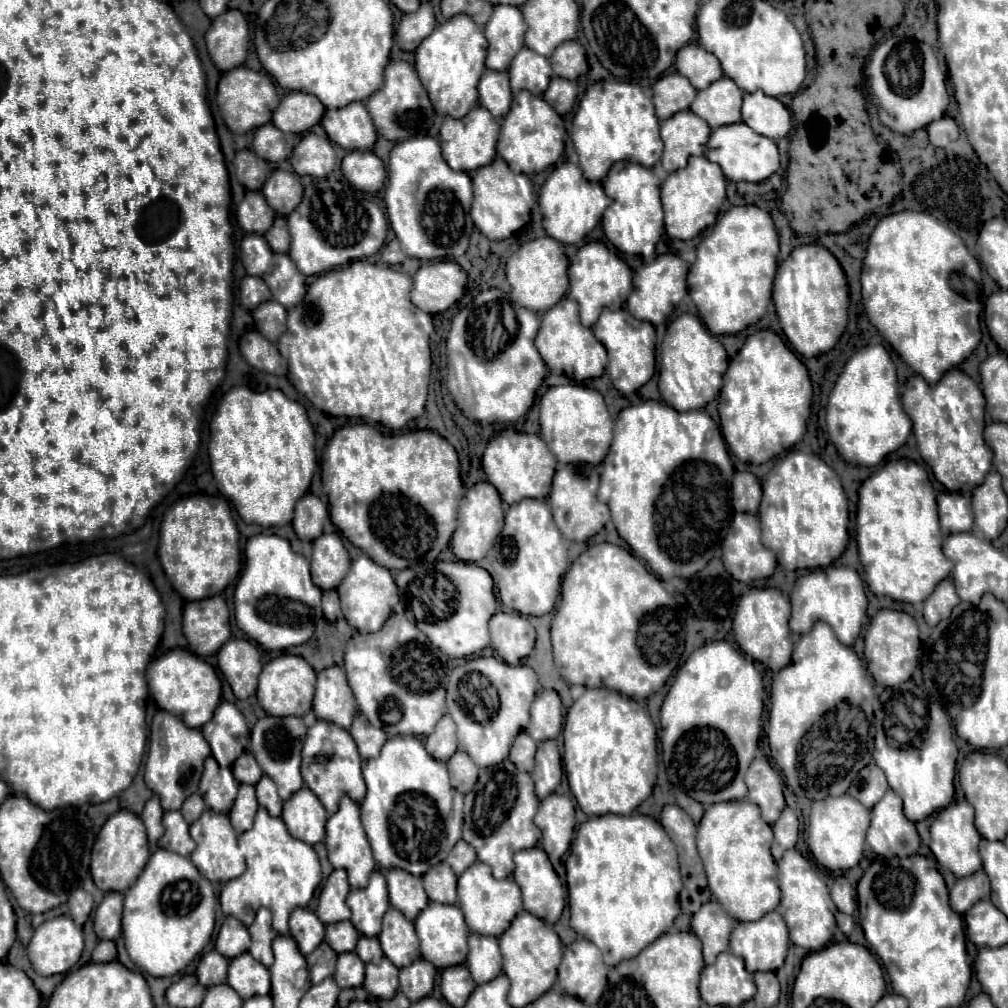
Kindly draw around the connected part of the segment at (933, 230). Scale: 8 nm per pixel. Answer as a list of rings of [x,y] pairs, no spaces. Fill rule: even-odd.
[[[926,212],[890,214],[868,238],[862,266],[866,314],[899,357],[928,384],[936,384],[944,372],[964,362],[982,338],[979,314],[983,306],[952,290],[952,272],[964,272],[980,284],[980,266],[962,238]],[[926,320],[934,320],[934,324],[926,328]]]

